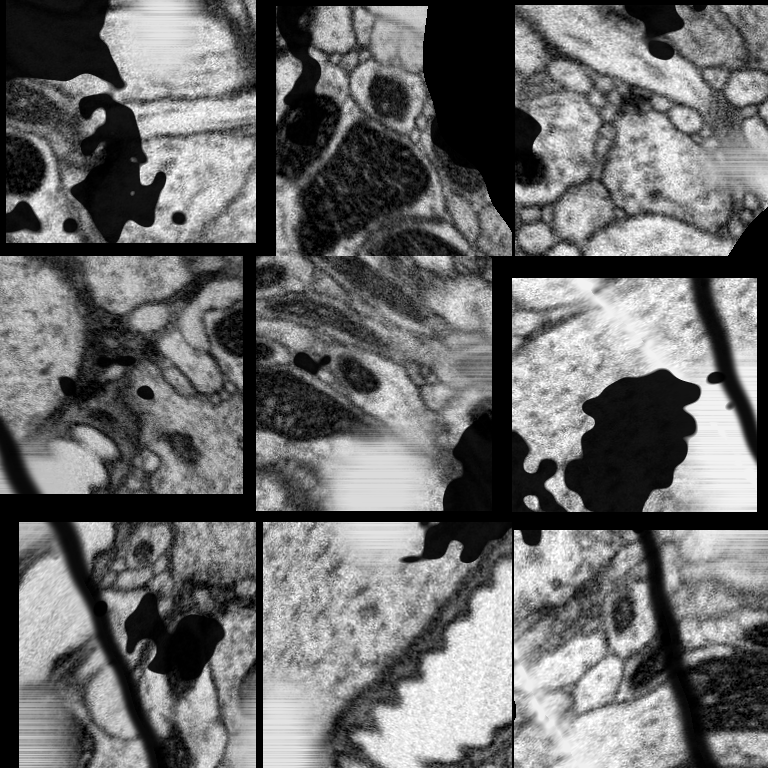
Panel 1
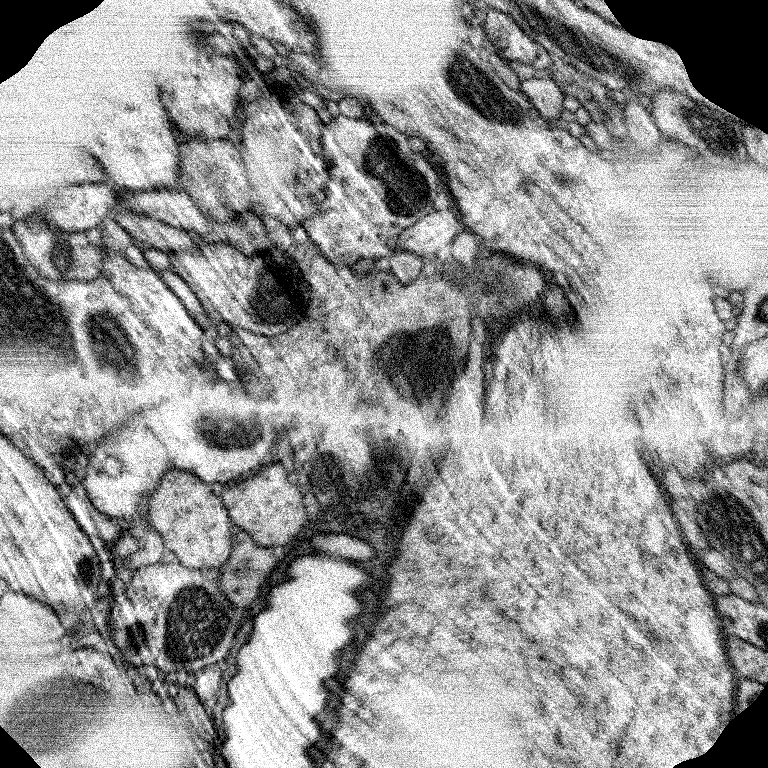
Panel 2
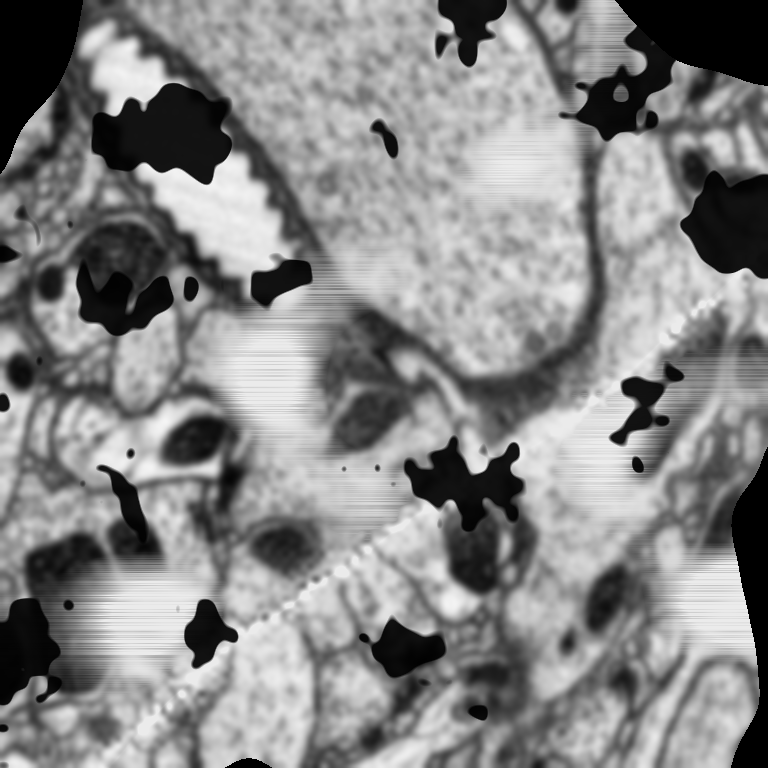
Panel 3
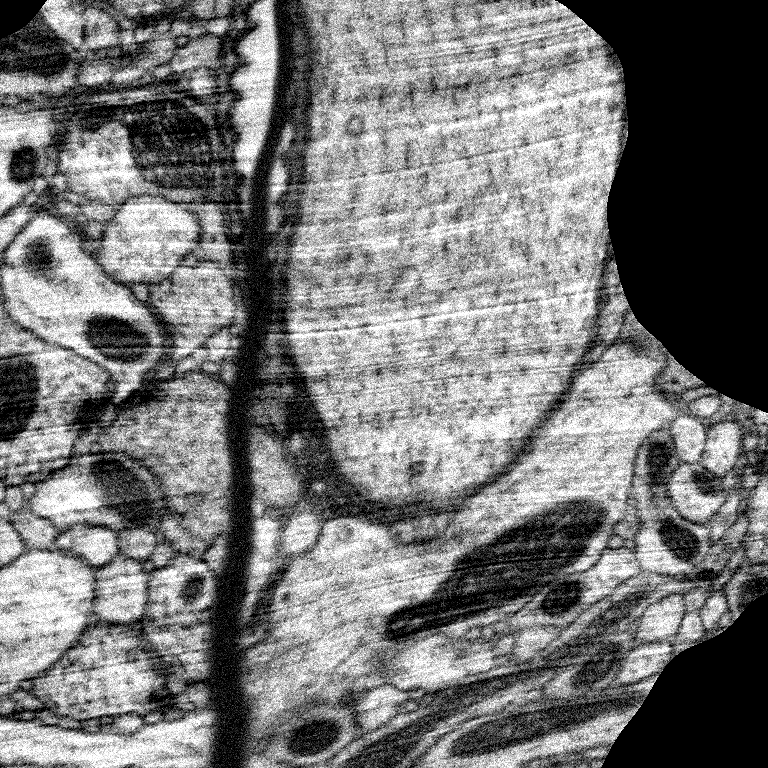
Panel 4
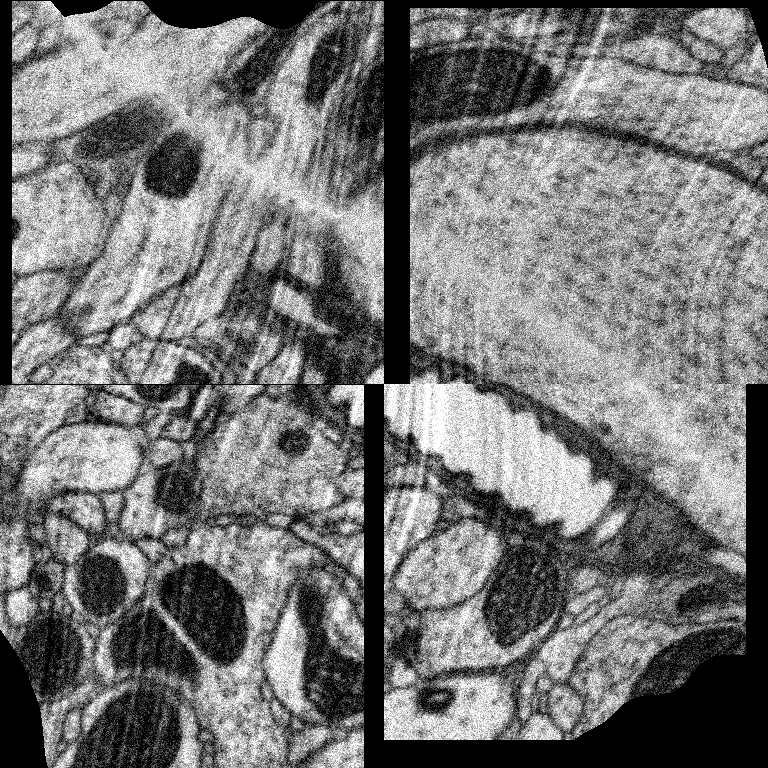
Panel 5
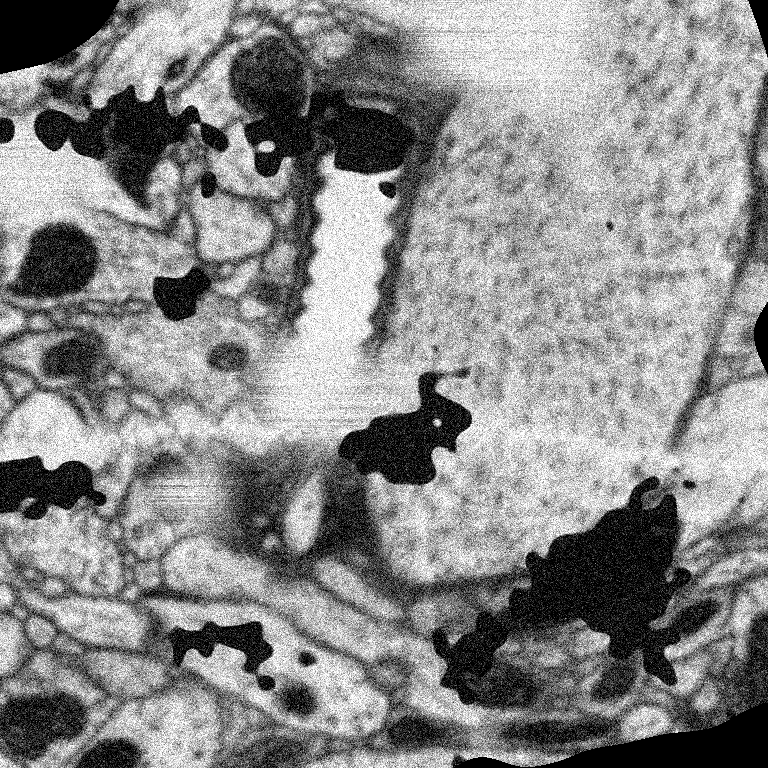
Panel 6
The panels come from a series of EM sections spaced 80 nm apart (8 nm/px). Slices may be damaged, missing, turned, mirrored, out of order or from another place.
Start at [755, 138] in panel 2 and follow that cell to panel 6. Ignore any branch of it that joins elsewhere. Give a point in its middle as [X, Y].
[645, 722]

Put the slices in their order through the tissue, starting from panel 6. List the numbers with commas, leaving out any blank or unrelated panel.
6, 5, 1, 4, 3, 2

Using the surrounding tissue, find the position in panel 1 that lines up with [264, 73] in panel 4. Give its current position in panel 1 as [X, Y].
[439, 750]

